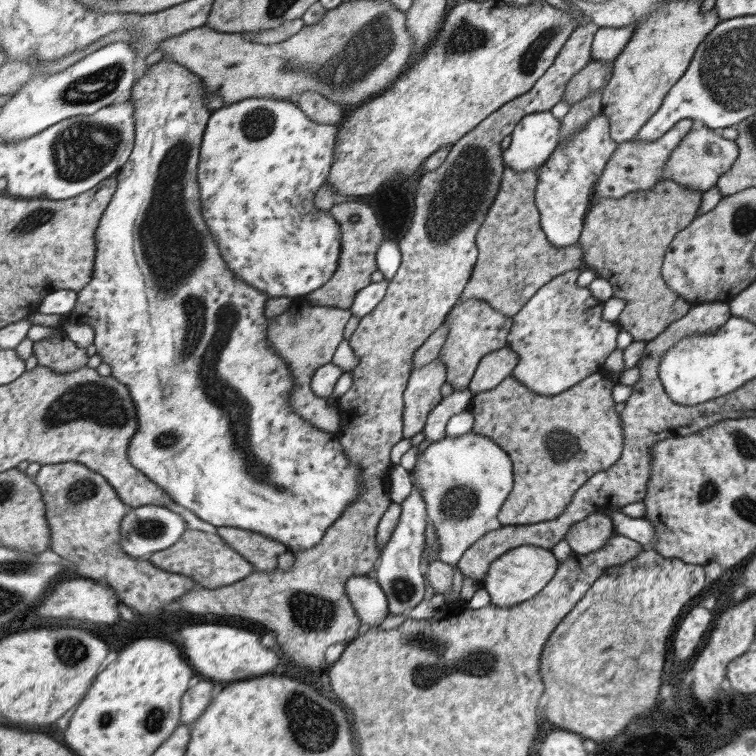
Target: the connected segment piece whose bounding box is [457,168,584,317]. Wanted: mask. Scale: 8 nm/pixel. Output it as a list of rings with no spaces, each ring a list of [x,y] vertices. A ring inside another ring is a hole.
[[[505,168],[500,189],[489,209],[490,214],[486,216],[486,222],[476,236],[480,254],[477,256],[472,277],[457,304],[478,298],[505,317],[513,317],[542,286],[568,270],[583,266],[584,252],[579,243],[569,248],[556,247],[548,242],[542,230],[534,198],[539,182],[538,172],[538,168],[525,172]]]

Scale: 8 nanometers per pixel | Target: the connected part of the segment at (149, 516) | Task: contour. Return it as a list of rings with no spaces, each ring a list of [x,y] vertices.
[[[148,504],[135,509],[130,508],[120,523],[120,541],[118,544],[120,544],[122,552],[128,554],[130,558],[149,560],[152,553],[170,548],[176,543],[186,528],[186,522],[180,514],[163,506]]]

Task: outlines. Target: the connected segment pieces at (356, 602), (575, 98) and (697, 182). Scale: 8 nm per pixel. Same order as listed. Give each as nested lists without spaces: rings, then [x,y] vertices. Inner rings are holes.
[[[364,574],[350,576],[345,587],[361,624],[366,627],[379,627],[384,616],[389,613],[389,608],[387,596],[376,578]]]
[[[590,60],[582,70],[576,72],[576,75],[570,78],[561,100],[568,102],[571,107],[578,104],[582,98],[590,96],[592,92],[596,92],[596,90],[600,90],[600,93],[602,93],[610,82],[610,78],[612,78],[613,68],[613,63]]]
[[[703,126],[699,130],[690,130],[682,138],[682,142],[680,142],[680,145],[673,151],[671,158],[668,160],[667,166],[665,167],[665,177],[685,188],[704,192],[712,189],[720,182],[720,178],[730,170],[734,162],[738,159],[738,156],[739,147],[734,141],[722,137],[722,134],[715,129]]]

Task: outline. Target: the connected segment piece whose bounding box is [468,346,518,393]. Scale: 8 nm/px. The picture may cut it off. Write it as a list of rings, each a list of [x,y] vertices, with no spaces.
[[[508,346],[490,352],[480,360],[468,389],[472,393],[481,393],[496,388],[504,380],[512,376],[518,364],[518,353]]]

